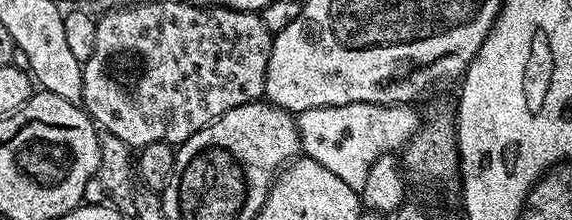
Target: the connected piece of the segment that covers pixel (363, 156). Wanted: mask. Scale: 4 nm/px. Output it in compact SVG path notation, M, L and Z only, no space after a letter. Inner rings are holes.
M339 104L338 106L324 106L323 108L307 108L307 112L296 115L297 131L301 137L301 149L304 157L315 160L315 164L323 164L327 172L339 176L347 188L361 191L367 181L367 172L371 172L371 164L381 154L397 152L406 146L415 136L418 127L423 122L422 116L417 115L414 105L408 106L380 106L379 104Z

